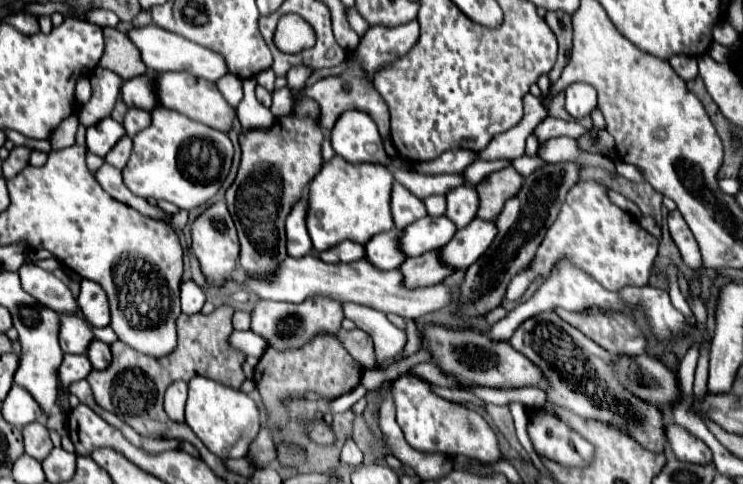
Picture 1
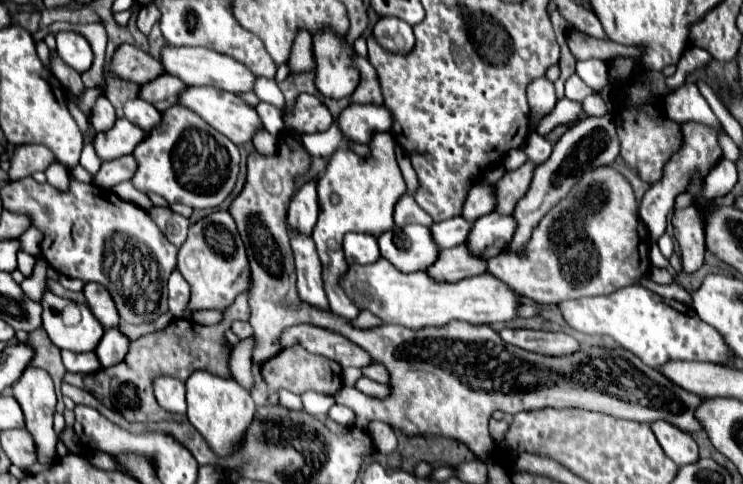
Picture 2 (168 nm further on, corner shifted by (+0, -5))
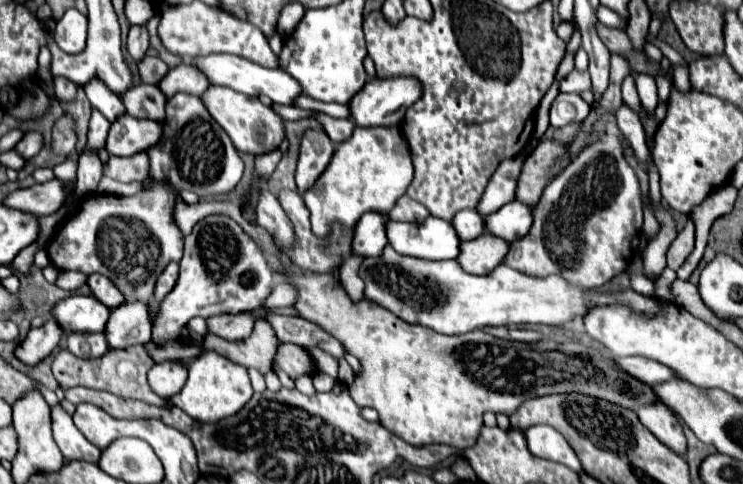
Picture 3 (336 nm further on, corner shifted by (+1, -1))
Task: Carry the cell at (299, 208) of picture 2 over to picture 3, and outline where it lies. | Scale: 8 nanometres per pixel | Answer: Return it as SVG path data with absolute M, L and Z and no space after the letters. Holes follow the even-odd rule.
M307 130L301 142L301 154L297 162L297 190L307 192L313 182L323 174L333 156L333 144L327 134L319 130Z

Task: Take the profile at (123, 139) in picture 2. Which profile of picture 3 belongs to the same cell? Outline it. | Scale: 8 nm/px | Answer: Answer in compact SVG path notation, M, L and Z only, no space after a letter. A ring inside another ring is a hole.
M129 114L119 116L109 130L107 152L111 156L131 156L145 152L161 138L161 122L131 118Z

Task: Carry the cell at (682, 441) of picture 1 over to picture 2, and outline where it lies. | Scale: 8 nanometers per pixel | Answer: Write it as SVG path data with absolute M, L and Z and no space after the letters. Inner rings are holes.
M652 422L650 424L654 436L658 438L662 450L670 460L674 460L678 466L694 464L698 460L698 446L694 438L688 432L682 432L680 428L668 424L668 422Z

